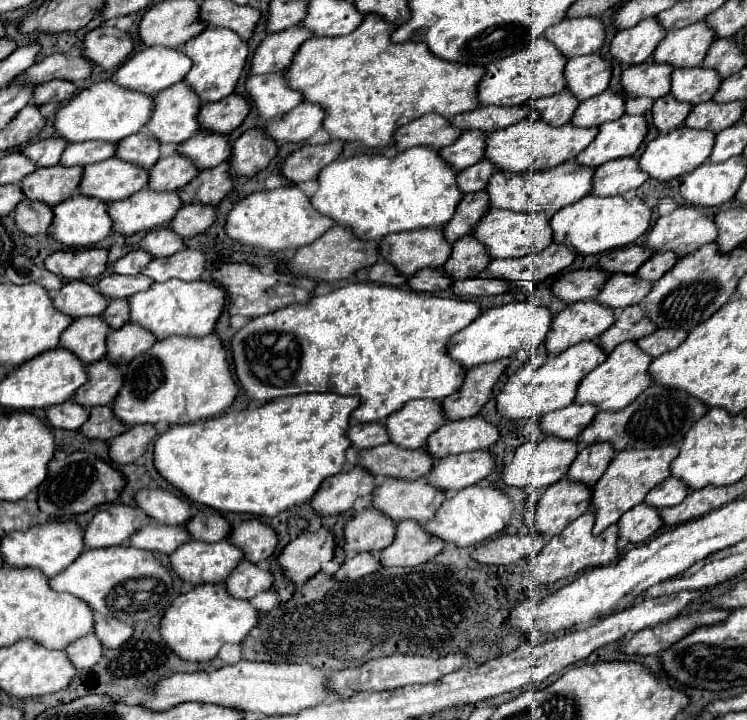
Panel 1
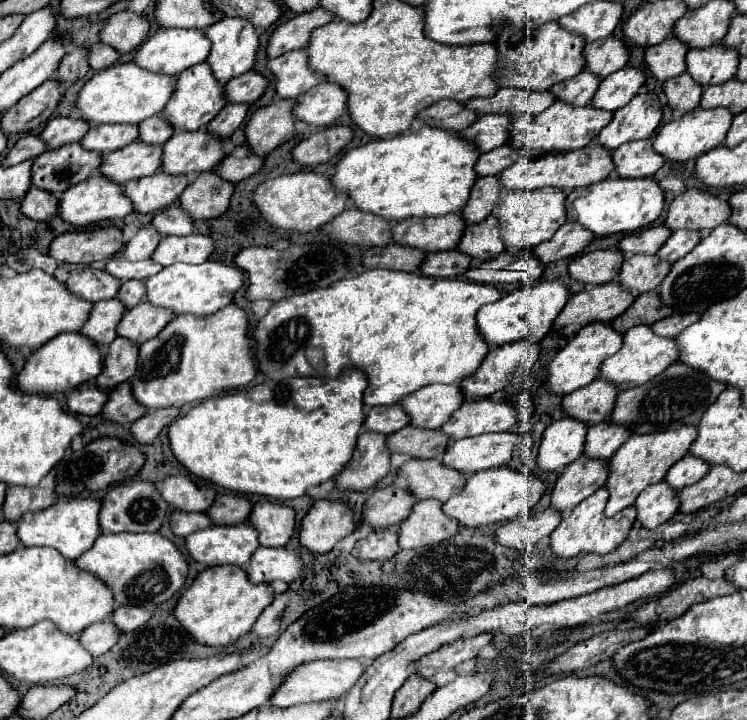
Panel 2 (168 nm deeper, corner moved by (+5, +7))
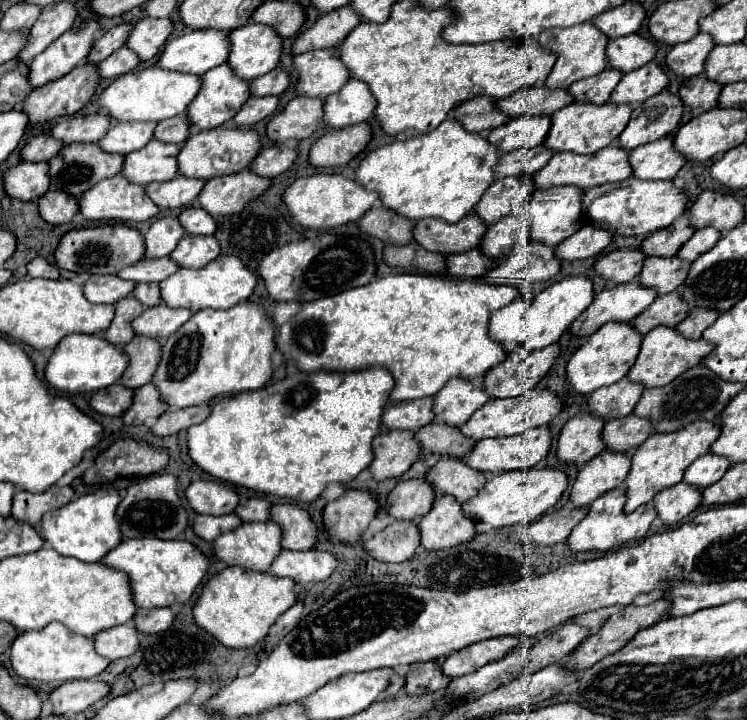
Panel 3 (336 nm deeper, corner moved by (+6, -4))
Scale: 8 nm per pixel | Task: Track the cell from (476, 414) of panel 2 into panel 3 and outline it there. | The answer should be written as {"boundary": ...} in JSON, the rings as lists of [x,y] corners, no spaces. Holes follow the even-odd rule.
{"boundary":[[[530,389],[524,395],[508,397],[508,399],[492,399],[482,409],[478,409],[470,421],[466,421],[460,431],[474,439],[486,439],[486,437],[508,437],[508,435],[520,435],[528,429],[548,425],[558,413],[562,411],[562,399],[548,389]]]}

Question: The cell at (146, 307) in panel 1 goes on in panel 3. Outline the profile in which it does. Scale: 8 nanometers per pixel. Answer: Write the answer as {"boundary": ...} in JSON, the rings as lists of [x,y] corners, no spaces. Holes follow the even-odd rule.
{"boundary":[[[220,255],[202,269],[180,269],[172,277],[160,283],[162,301],[170,307],[186,307],[192,311],[200,309],[230,309],[240,301],[246,301],[258,283],[258,275],[246,267],[240,257]]]}

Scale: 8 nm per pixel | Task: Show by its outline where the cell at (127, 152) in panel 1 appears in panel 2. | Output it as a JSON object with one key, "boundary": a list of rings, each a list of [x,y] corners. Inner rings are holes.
{"boundary":[[[153,116],[145,120],[145,124],[139,124],[139,142],[145,144],[165,144],[173,134],[173,128],[163,120],[163,116]]]}

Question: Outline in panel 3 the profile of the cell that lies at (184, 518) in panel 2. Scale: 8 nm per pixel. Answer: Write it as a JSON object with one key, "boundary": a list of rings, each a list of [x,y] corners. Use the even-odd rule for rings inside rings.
{"boundary":[[[234,513],[230,515],[198,515],[194,519],[194,531],[198,537],[206,539],[206,541],[214,541],[218,535],[230,531],[230,529],[236,529],[238,525],[242,525],[242,519]]]}

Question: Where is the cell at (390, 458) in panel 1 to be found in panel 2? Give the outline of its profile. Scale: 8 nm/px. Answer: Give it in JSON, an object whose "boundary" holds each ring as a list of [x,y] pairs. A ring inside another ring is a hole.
{"boundary":[[[405,426],[399,432],[387,436],[387,448],[391,454],[407,454],[419,460],[439,460],[449,444],[449,438],[441,430],[423,430]]]}

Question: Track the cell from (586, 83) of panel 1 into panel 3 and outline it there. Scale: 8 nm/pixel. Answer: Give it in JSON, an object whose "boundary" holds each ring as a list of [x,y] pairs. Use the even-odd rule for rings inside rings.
{"boundary":[[[624,35],[618,39],[610,39],[606,55],[610,61],[610,67],[620,69],[622,73],[630,73],[632,69],[638,69],[654,59],[658,51],[658,45],[642,35]]]}

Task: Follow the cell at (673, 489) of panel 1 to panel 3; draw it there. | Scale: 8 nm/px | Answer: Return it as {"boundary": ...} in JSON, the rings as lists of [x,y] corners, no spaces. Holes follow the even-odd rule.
{"boundary":[[[706,453],[700,459],[696,459],[684,473],[684,481],[690,485],[696,485],[700,489],[716,483],[722,479],[722,475],[730,469],[730,459],[714,453]]]}

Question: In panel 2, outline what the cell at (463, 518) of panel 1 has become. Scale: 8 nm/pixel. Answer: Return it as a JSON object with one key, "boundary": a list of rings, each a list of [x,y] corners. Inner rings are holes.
{"boundary":[[[491,468],[469,476],[463,490],[451,496],[443,504],[443,512],[445,516],[457,520],[465,528],[479,528],[485,524],[513,520],[517,516],[527,516],[529,510],[539,502],[543,492],[545,492],[545,482],[535,474],[529,474],[529,480],[527,480],[527,476],[517,470]],[[527,482],[529,482],[529,490],[527,490]]]}

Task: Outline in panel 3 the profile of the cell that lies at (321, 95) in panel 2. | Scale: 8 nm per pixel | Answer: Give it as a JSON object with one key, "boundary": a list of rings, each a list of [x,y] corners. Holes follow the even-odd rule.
{"boundary":[[[350,79],[338,93],[324,101],[324,123],[332,129],[366,121],[376,109],[376,99],[364,81]]]}

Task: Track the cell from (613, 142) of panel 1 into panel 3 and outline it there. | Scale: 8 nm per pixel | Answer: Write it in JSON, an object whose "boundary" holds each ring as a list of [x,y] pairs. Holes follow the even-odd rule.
{"boundary":[[[662,91],[632,111],[628,127],[618,137],[620,147],[632,151],[644,143],[656,141],[674,133],[682,121],[682,99],[674,93]]]}

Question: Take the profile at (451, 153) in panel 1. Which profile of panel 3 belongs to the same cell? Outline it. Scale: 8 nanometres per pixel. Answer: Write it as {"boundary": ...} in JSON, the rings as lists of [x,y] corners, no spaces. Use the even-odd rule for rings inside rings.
{"boundary":[[[512,117],[512,121],[508,121],[504,127],[494,129],[488,141],[506,153],[520,147],[534,147],[532,143],[542,145],[550,125],[550,117]]]}

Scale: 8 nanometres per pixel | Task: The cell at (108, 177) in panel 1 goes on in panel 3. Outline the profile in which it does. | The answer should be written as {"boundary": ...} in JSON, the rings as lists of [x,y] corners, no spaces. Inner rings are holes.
{"boundary":[[[152,139],[138,151],[126,155],[124,175],[130,183],[148,185],[152,181],[168,181],[178,175],[178,153],[182,145]]]}

